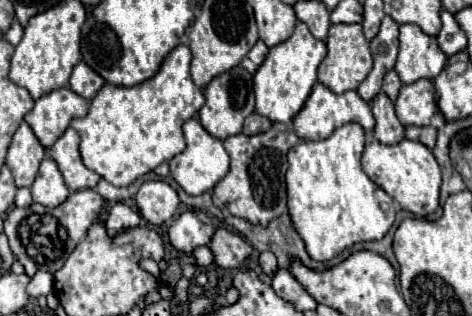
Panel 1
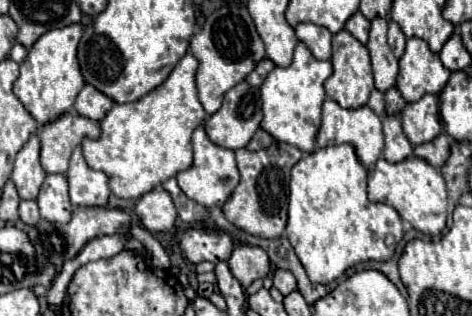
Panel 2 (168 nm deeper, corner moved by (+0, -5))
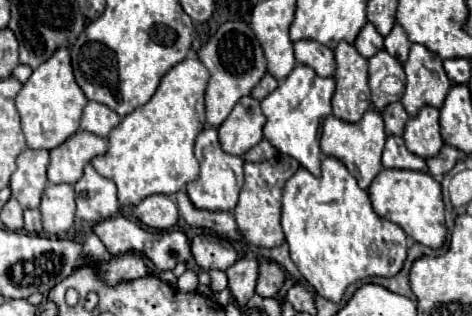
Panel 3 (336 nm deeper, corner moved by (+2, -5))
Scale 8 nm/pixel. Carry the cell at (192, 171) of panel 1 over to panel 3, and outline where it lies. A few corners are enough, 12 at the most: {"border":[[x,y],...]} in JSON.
{"border":[[214,127],[198,133],[198,209],[232,211],[244,183],[242,159],[222,151]]}

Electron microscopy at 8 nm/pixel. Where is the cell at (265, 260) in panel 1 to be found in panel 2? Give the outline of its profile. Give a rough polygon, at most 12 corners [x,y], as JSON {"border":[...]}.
{"border":[[290,271],[274,273],[274,287],[282,295],[296,291],[296,277]]}

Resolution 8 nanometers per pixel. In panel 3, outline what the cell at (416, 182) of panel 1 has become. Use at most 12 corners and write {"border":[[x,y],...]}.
{"border":[[382,169],[374,211],[414,241],[446,239],[440,183],[424,171]]}

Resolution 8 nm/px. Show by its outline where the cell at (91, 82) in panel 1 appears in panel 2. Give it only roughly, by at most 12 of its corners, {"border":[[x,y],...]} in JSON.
{"border":[[84,85],[76,97],[76,113],[92,121],[112,109],[104,93]]}

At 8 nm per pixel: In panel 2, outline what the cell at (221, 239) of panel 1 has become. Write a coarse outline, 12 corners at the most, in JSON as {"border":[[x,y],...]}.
{"border":[[238,245],[228,261],[244,285],[264,279],[270,259],[264,249]]}

